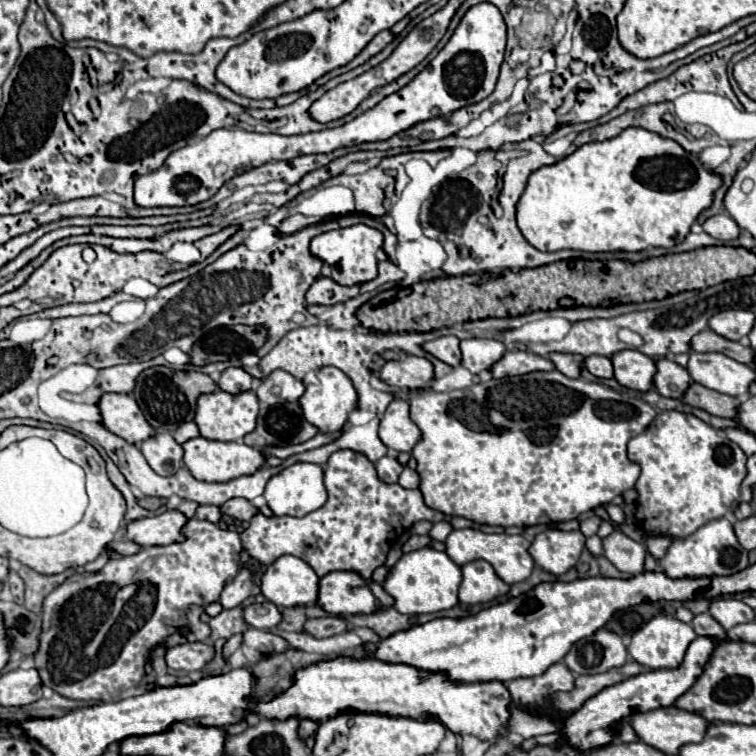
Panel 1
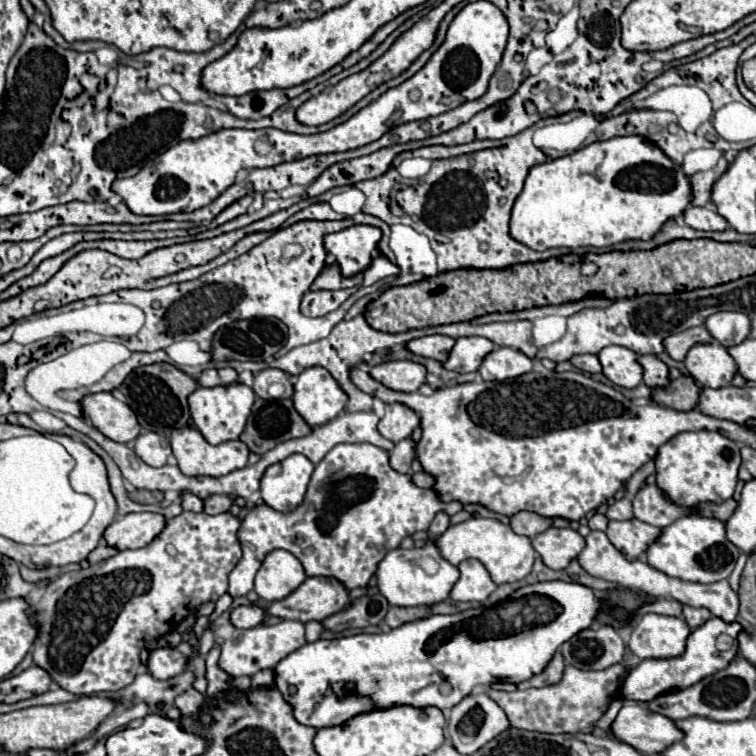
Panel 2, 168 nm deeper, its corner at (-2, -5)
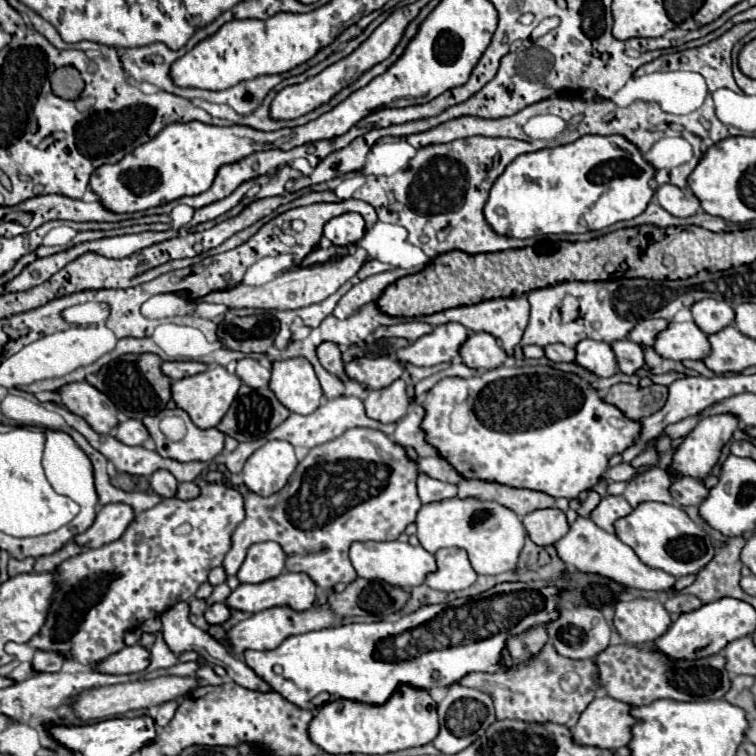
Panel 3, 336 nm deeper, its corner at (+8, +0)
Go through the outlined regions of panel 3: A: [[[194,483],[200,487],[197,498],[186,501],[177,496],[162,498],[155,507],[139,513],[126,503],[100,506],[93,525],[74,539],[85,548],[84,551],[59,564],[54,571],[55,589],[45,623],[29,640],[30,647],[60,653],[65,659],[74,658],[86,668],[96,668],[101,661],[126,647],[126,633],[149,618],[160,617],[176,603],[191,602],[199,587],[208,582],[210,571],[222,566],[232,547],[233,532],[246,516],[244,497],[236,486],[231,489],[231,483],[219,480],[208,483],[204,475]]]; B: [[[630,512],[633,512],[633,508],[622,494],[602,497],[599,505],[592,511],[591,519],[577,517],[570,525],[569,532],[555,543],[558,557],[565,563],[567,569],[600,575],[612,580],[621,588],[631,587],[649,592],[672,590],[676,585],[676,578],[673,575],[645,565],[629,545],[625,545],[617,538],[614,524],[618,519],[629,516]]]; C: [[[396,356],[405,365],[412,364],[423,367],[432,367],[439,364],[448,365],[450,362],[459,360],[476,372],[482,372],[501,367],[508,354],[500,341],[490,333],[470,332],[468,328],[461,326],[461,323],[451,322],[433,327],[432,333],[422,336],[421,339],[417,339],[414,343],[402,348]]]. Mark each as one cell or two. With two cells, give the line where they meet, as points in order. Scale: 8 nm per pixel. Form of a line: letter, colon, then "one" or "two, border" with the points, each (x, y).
A: two, border (136, 513), (135, 517), (118, 538), (101, 546), (87, 547), (85, 549)
B: two, border (590, 520), (604, 530), (615, 534)
C: two, border (470, 332), (460, 347), (459, 359)

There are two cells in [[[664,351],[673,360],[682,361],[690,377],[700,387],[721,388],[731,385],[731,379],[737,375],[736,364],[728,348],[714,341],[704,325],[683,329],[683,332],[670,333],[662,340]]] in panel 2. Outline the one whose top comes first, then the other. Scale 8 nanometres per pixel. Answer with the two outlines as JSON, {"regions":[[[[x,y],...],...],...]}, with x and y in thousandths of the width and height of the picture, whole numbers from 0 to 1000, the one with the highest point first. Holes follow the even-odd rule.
{"regions":[[[[931,430],[903,435],[903,439],[886,440],[876,450],[878,464],[886,474],[903,478],[910,460],[926,454],[943,452],[944,447],[935,439]]],[[[948,451],[915,456],[902,481],[926,512],[967,509],[967,501],[976,493],[963,460]]]]}

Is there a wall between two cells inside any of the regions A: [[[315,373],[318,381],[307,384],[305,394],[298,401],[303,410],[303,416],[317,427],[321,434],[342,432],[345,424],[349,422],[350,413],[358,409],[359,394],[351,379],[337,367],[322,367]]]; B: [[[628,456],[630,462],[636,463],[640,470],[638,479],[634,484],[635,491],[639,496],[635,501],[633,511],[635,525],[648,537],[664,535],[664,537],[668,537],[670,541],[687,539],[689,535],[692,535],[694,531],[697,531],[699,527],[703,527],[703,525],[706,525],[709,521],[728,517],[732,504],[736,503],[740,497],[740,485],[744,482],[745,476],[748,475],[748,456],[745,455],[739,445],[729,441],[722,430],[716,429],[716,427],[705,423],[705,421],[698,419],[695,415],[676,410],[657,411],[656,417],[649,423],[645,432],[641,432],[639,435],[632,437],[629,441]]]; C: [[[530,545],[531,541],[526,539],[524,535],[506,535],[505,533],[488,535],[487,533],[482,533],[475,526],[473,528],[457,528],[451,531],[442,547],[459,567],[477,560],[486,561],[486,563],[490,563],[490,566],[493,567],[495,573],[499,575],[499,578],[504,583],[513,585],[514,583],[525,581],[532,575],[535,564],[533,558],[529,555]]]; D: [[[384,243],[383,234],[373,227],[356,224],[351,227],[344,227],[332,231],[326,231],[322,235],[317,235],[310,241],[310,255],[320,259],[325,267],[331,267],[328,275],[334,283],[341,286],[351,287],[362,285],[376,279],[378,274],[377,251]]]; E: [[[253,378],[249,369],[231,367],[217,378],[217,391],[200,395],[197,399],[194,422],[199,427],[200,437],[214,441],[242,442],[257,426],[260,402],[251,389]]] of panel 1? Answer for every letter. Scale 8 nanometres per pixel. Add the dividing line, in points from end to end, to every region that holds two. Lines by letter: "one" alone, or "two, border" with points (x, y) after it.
A: one
B: one
C: one
D: one
E: two, border (218, 388), (231, 394), (236, 394), (243, 390), (251, 390)

